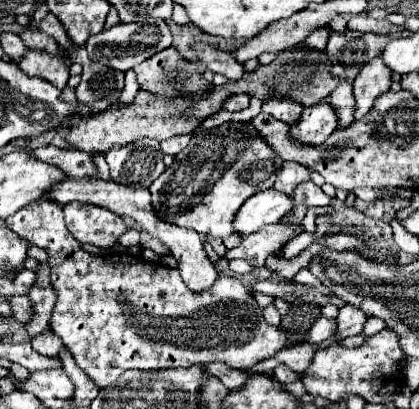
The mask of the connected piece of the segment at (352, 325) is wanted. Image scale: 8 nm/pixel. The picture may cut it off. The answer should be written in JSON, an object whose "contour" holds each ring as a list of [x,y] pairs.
{"contour":[[[342,306],[340,314],[336,318],[336,324],[338,324],[336,326],[336,336],[338,336],[338,340],[360,334],[364,322],[366,322],[366,314],[362,314],[362,310],[358,310],[354,306]]]}

